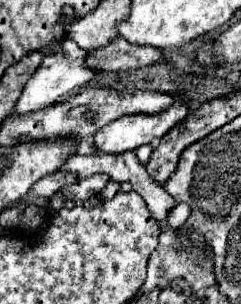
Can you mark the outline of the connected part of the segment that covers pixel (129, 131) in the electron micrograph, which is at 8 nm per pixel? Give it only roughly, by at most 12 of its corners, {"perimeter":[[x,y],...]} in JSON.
{"perimeter":[[185,99],[161,115],[129,115],[101,127],[95,147],[123,153],[163,137],[189,113]]}

